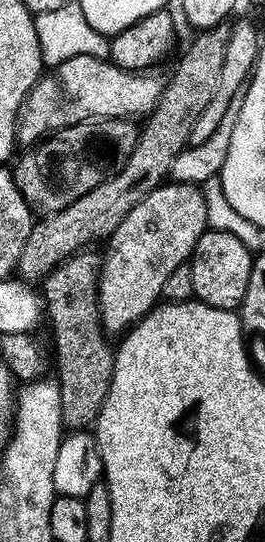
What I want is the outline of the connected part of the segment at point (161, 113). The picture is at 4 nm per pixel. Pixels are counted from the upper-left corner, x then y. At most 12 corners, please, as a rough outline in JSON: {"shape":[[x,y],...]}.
{"shape":[[230,25],[196,33],[119,170],[33,225],[42,281],[166,183],[211,102]]}

